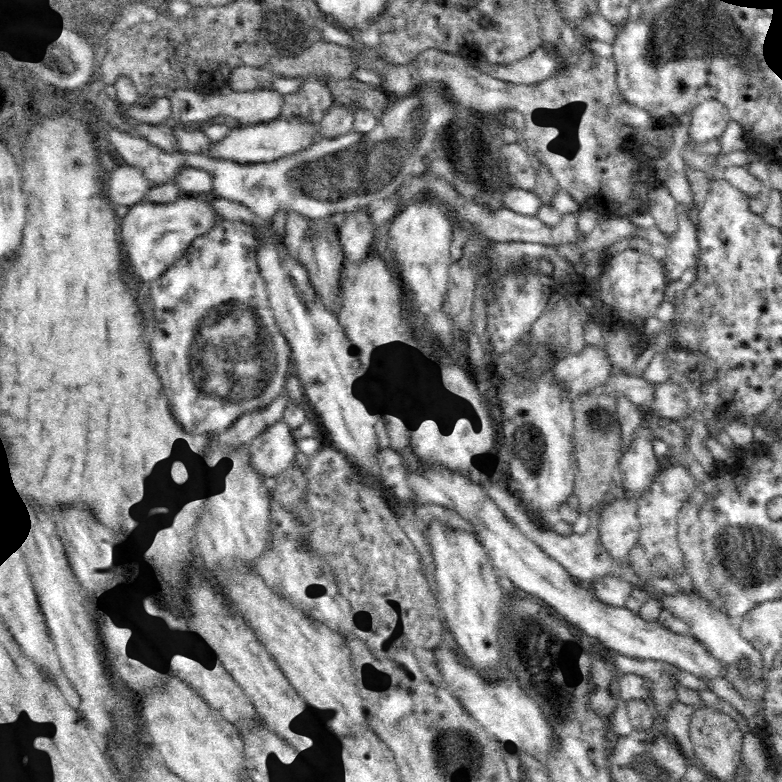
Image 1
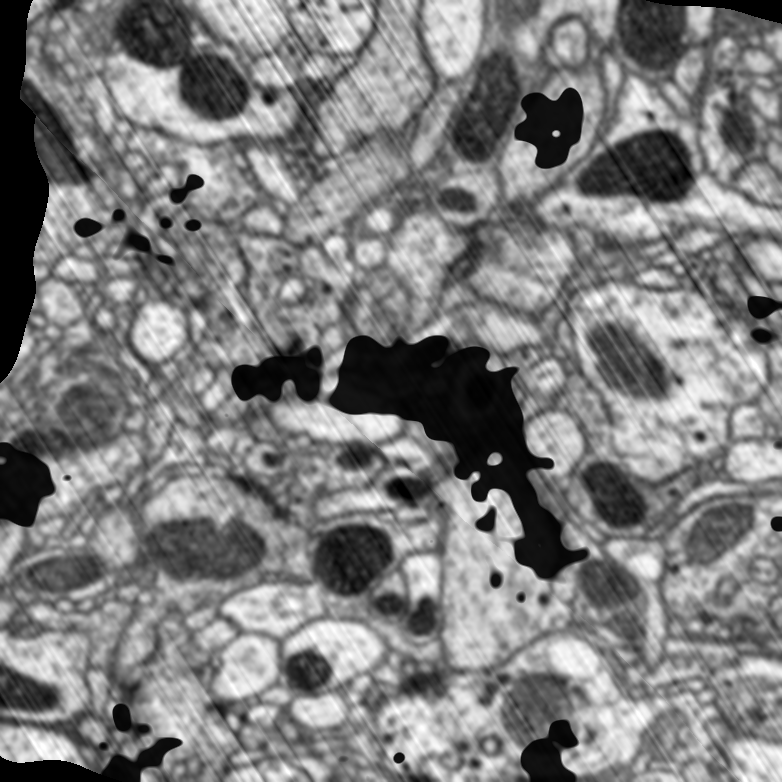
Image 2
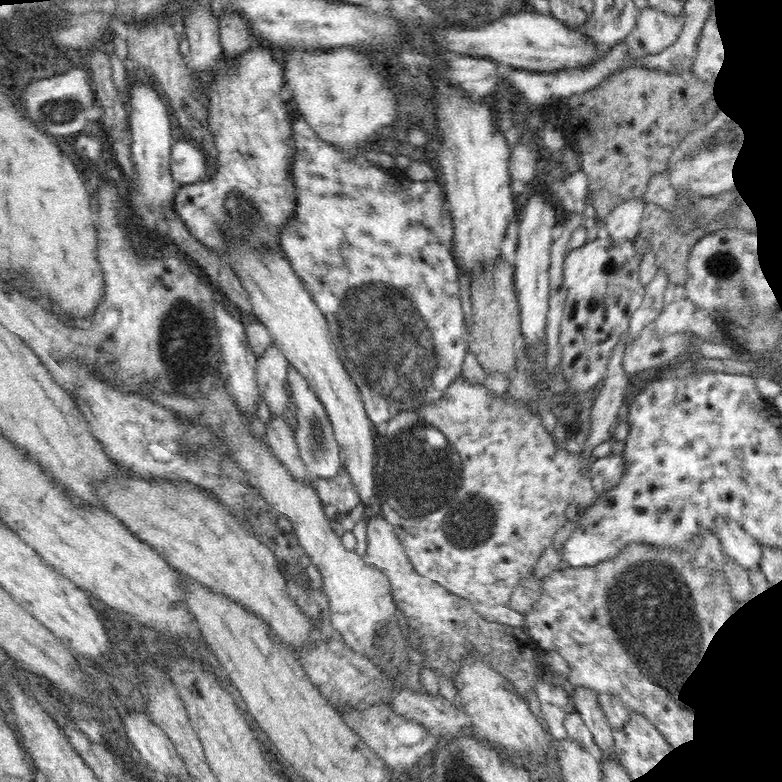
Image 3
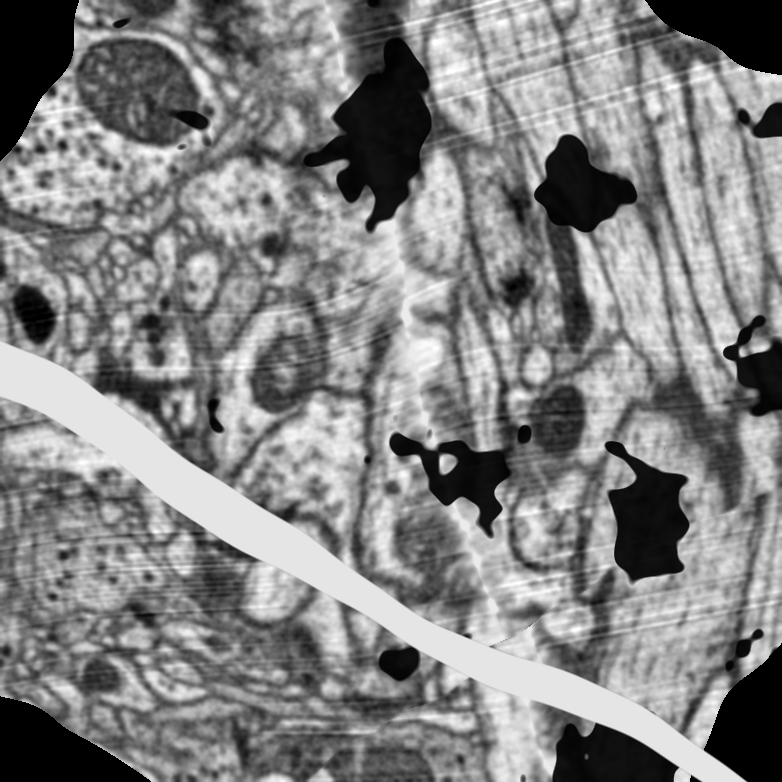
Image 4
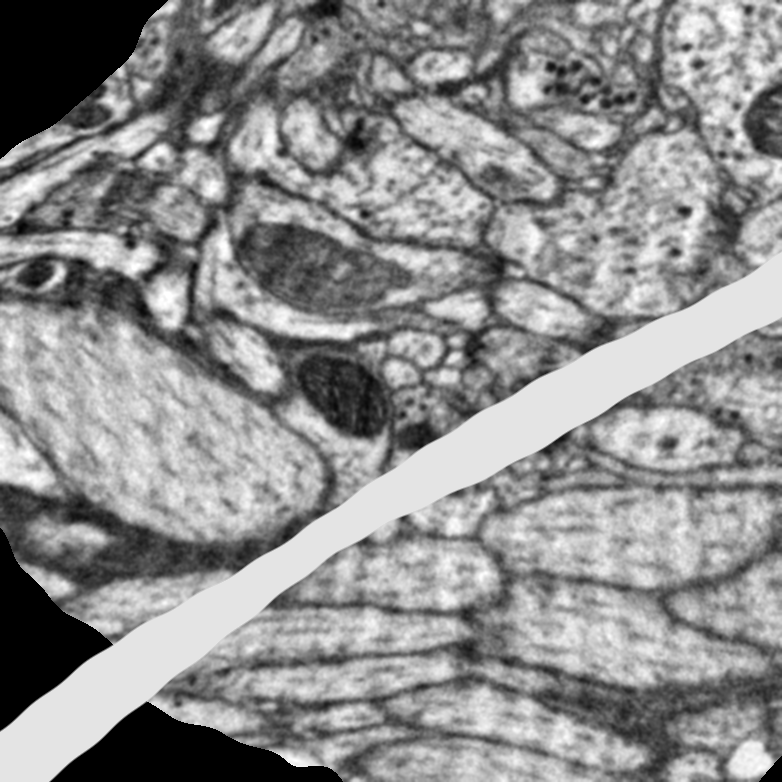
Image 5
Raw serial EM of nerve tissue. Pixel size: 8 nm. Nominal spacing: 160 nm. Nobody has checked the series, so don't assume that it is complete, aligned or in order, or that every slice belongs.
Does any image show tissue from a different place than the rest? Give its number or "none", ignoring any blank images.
2

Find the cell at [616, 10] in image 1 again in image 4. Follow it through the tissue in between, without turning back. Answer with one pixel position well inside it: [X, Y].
[73, 718]

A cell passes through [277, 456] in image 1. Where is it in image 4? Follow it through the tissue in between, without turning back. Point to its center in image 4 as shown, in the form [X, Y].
[536, 367]

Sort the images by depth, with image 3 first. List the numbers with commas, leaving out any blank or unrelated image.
3, 5, 4, 1

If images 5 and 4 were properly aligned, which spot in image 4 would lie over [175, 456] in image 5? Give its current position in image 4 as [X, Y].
[662, 607]

